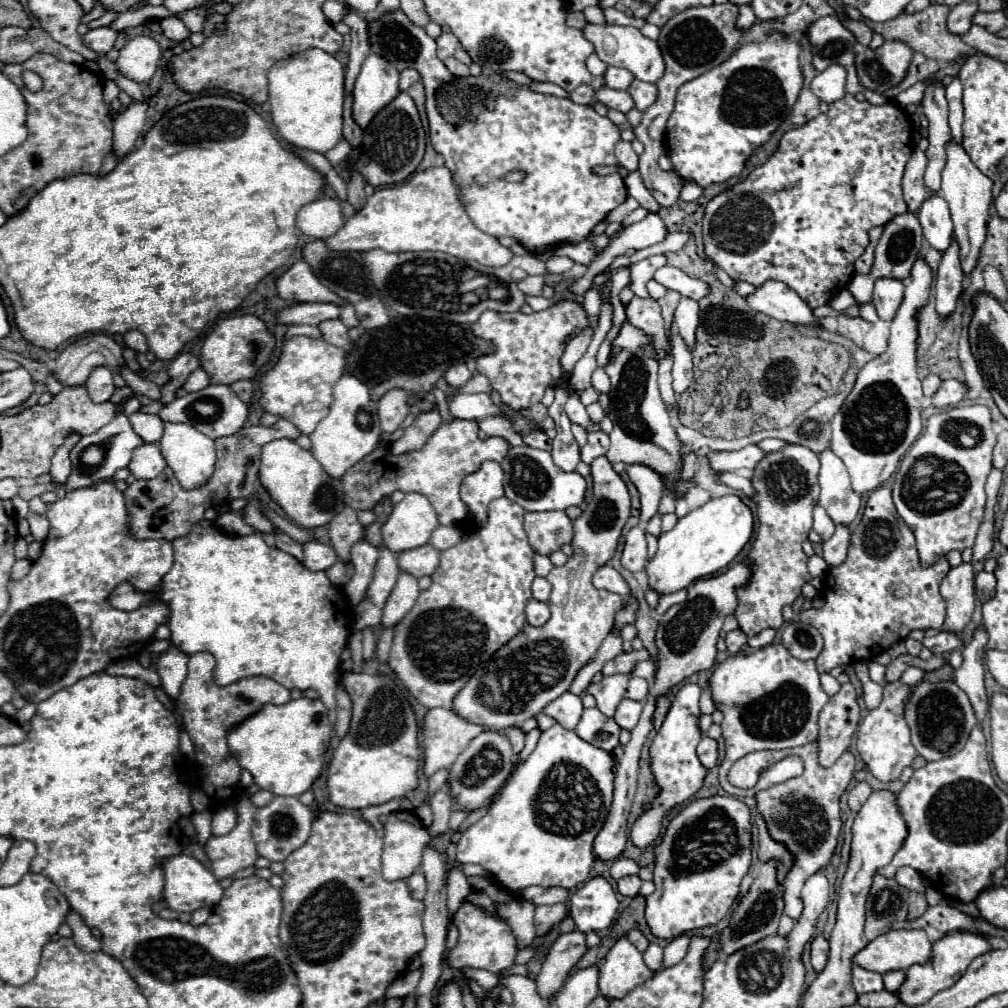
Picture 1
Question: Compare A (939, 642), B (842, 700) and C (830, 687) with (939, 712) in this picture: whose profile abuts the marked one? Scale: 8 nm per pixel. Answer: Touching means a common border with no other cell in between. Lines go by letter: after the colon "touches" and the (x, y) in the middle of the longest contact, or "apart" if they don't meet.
A: apart
B: apart
C: apart

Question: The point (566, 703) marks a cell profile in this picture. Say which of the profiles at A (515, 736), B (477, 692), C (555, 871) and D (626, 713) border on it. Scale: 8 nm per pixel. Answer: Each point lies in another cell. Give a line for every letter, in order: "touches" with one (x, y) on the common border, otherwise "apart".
A: apart
B: touches (554, 698)
C: touches (563, 726)
D: apart

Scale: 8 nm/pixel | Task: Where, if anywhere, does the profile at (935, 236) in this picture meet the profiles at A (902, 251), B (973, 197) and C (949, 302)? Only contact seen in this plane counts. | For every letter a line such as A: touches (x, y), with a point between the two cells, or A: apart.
A: touches (921, 227)
B: touches (949, 212)
C: touches (948, 246)

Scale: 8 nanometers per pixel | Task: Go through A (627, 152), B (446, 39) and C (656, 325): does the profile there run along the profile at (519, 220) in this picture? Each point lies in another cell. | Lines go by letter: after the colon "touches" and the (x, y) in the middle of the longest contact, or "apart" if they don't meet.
A: touches (614, 152)
B: touches (436, 51)
C: apart

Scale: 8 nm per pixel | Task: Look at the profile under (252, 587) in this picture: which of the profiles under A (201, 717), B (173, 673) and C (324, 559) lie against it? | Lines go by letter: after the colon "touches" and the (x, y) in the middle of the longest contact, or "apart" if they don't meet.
A: touches (240, 678)
B: touches (180, 650)
C: touches (312, 570)

